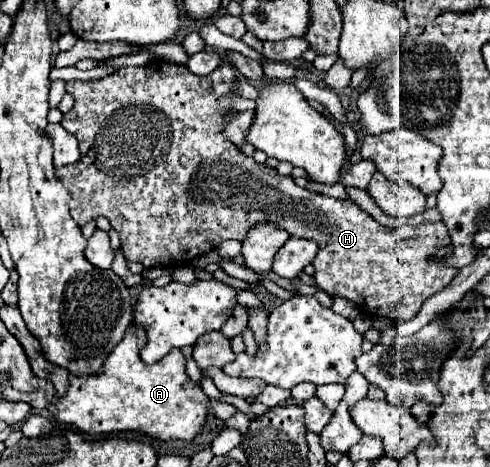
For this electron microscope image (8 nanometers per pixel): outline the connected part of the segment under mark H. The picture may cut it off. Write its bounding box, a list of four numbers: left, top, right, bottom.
[56,59,458,321]

